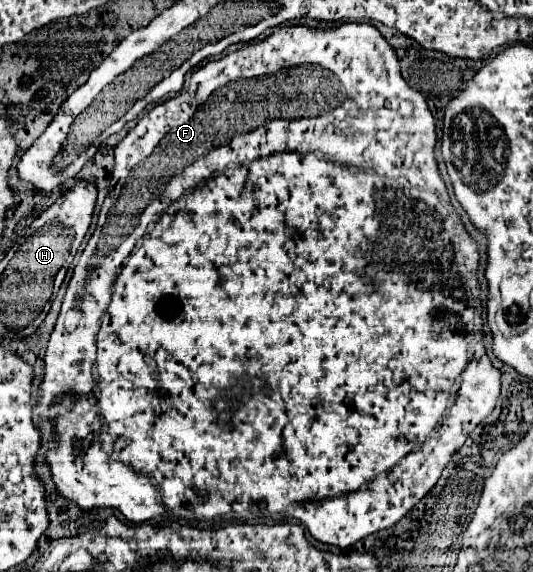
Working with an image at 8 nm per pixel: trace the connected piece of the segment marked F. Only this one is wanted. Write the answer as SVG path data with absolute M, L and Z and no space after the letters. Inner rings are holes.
M343 23L343 25L339 25L339 27L329 27L329 29L315 29L315 27L309 27L309 25L287 25L287 27L279 27L279 29L275 29L265 41L259 41L259 43L249 43L249 45L243 45L241 49L237 49L237 51L233 51L233 53L229 53L229 55L225 55L223 59L219 59L219 61L209 61L209 63L205 63L203 67L199 67L199 69L195 69L193 73L191 73L191 83L189 83L189 89L187 91L183 91L183 93L179 93L177 97L173 97L173 99L167 99L167 101L163 101L163 103L157 103L155 107L151 107L151 111L143 117L143 119L139 119L139 123L135 125L135 129L131 129L127 135L125 135L125 139L121 139L119 143L117 143L117 147L115 147L115 167L113 167L113 173L111 173L111 187L109 187L109 195L105 197L105 203L103 203L103 207L101 207L101 211L99 211L99 221L97 221L97 227L95 227L95 233L91 235L91 239L89 239L89 243L87 243L87 247L83 249L83 253L81 253L81 257L79 257L79 261L77 261L77 265L75 265L75 269L73 269L73 277L71 277L71 281L69 281L69 285L67 285L67 293L65 293L65 297L63 297L63 305L61 305L61 311L59 311L59 319L57 319L57 323L55 323L55 329L53 329L53 333L51 333L51 337L49 337L49 345L47 345L47 353L45 353L45 375L43 375L43 383L39 385L39 399L37 399L37 407L35 407L35 411L39 413L39 417L41 419L49 419L51 421L51 425L53 425L53 435L51 435L51 449L45 453L45 465L49 467L49 471L51 471L51 479L53 479L53 483L55 483L55 487L57 487L57 493L63 497L63 499L67 499L67 501L73 501L75 505L79 505L83 511L89 511L89 509L95 509L95 507L113 507L113 509L119 509L125 517L127 517L127 521L131 521L131 523L143 523L143 521L149 521L149 519L153 519L153 517L159 517L165 509L175 509L175 507L187 507L187 509L191 509L195 515L199 515L199 517L203 517L203 519L217 519L217 517L225 517L227 513L231 513L233 511L233 515L235 517L239 517L239 519L243 519L243 521L247 521L247 519L251 519L251 515L253 517L261 517L261 515L273 515L273 513L281 513L281 511L285 511L285 509L293 509L291 511L291 517L295 517L295 519L299 519L307 529L309 529L309 533L311 533L311 537L313 539L317 539L317 541L321 541L321 543L327 543L327 545L335 545L335 547L341 547L341 549L347 549L347 547L351 547L351 545L355 545L357 541L361 541L361 539L365 539L367 535L371 535L371 533L377 533L377 531L383 531L383 529L389 529L389 527L393 527L401 517L405 517L433 487L435 487L435 483L439 481L439 477L441 477L441 471L447 467L447 463L449 463L449 459L463 447L463 443L465 443L465 439L469 437L469 433L485 419L485 417L489 417L491 415L491 411L495 409L495 405L497 405L497 399L499 399L499 391L501 391L501 373L499 373L499 369L495 369L493 365L491 365L491 359L487 357L487 353L485 353L485 347L481 347L481 345L475 345L473 349L471 349L471 359L467 357L467 349L469 349L469 343L473 341L473 337L475 337L475 333L473 333L473 319L475 319L475 309L473 309L473 303L475 303L475 291L479 289L479 279L477 279L477 271L479 271L479 245L477 245L477 241L467 233L467 229L465 229L465 225L463 225L463 221L461 221L461 217L457 215L457 211L455 211L455 207L453 207L453 203L451 203L451 199L449 199L449 193L447 193L446 185L442 179L441 171L439 171L438 163L435 159L435 145L437 145L437 127L435 127L435 119L433 119L433 115L431 115L431 111L429 111L429 107L427 107L427 101L425 101L425 97L419 93L419 91L415 91L415 89L411 89L409 85L407 85L407 81L401 77L401 71L399 71L399 59L397 59L397 53L395 53L395 49L385 41L385 37L379 33L379 29L375 27L375 25L369 25L369 23ZM311 107L317 107L319 111L323 111L323 115L319 115L319 117L307 117L307 109L311 109ZM347 113L355 113L355 117L347 117ZM347 165L351 165L351 167L357 167L357 169L367 169L367 171L373 171L373 173L365 173L365 171L355 171L355 169L349 169ZM159 175L173 175L171 179L169 179L169 197L165 199L165 201L161 201L161 203L167 203L167 207L165 207L165 211L159 215L159 219L157 219L157 223L155 221L151 221L151 213L155 213L161 205L159 205L159 195L155 197L155 201L145 209L145 193L159 193ZM171 197L175 197L177 201L173 201L173 203L169 203L169 199ZM127 221L147 221L147 229L151 229L151 225L153 225L153 229L151 231L147 231L145 235L143 235L143 239L141 239L141 243L139 243L139 247L135 249L135 243L137 243L137 235L127 227ZM95 335L97 335L97 373L99 373L99 379L97 379L97 387L99 387L99 401L97 401L97 405L99 405L99 409L101 409L101 415L100 413L96 415L97 417L92 419L86 419L85 415L84 417L74 423L67 423L69 421L69 417L67 417L67 413L63 413L63 415L51 415L51 407L55 407L55 405L59 405L59 399L63 397L63 395L67 395L69 391L91 391L93 389L93 365L95 365L95 353L91 353L91 345L95 345ZM461 373L463 373L463 379L461 379L461 387L459 387L459 397L457 397L457 401L455 401L455 405L451 407L451 409L447 409L447 403L449 403L449 397L451 397L451 389L453 389L453 383L461 377ZM103 417L103 421L105 421L105 427L107 427L107 433L109 433L109 437L113 439L113 449L115 449L115 453L117 453L117 457L119 457L119 461L123 461L123 463L119 463L119 461L113 461L105 451L101 451L101 447L99 445L91 445L89 443L91 439L94 436L98 436L101 433L101 426L103 425L103 421L101 419ZM67 425L74 425L74 430L71 431L71 429L67 429ZM305 501L317 501L317 503L321 503L323 501L323 505L301 505L299 509L295 509L299 503L305 503Z

